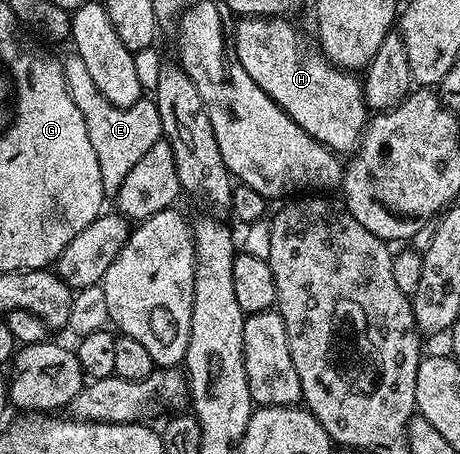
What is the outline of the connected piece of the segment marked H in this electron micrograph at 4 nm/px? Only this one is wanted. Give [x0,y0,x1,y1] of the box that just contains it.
[233,17,369,156]

